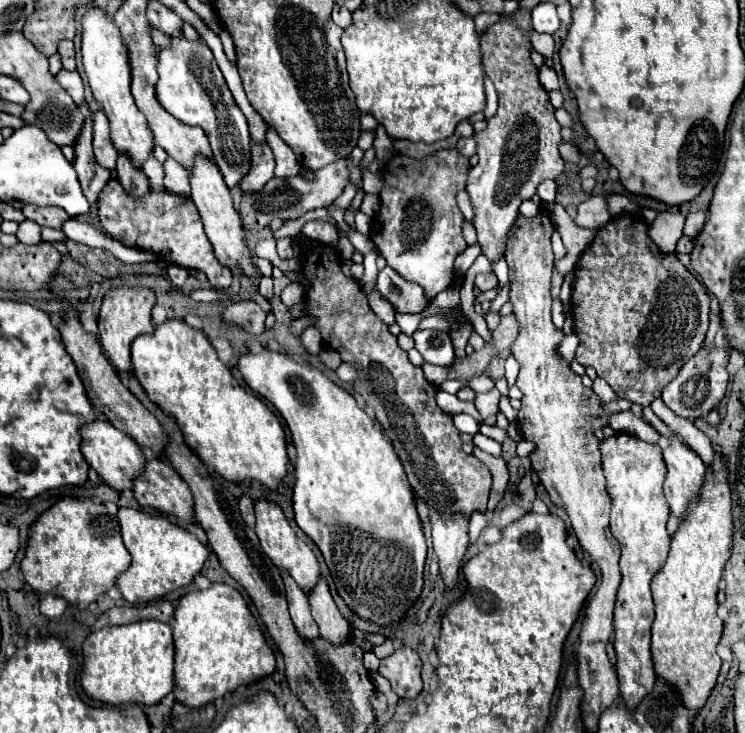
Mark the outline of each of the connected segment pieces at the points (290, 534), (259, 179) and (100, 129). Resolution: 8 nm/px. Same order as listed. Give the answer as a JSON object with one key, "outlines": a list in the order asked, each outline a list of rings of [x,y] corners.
{"outlines":[[[[265,498],[257,500],[255,502],[255,516],[257,516],[255,532],[259,536],[263,552],[273,560],[273,564],[277,568],[287,570],[293,576],[293,580],[305,592],[309,592],[311,586],[315,584],[315,580],[319,580],[319,562],[317,562],[317,556],[313,554],[313,550],[307,546],[307,542],[297,538],[297,534],[289,526],[289,522],[287,522],[287,518],[285,518],[285,514],[283,514],[283,510],[279,508],[277,502],[271,502],[271,500],[265,500]]],[[[261,142],[257,146],[251,146],[251,172],[239,184],[243,194],[251,194],[251,190],[263,188],[267,180],[273,178],[273,170],[275,170],[275,158],[269,144]]],[[[97,110],[93,114],[93,152],[99,164],[113,170],[117,160],[117,150],[109,138],[109,120],[103,110]]]]}

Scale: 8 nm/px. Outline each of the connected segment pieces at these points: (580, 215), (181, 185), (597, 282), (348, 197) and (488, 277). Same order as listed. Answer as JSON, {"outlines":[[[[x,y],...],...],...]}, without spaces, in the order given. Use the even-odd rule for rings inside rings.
{"outlines":[[[[599,194],[599,196],[589,196],[583,204],[577,208],[577,218],[575,222],[585,228],[601,228],[611,220],[611,212],[607,206],[607,198],[611,194]]],[[[171,156],[163,164],[163,170],[165,170],[165,188],[175,194],[189,196],[189,172]]],[[[631,214],[615,216],[603,226],[577,262],[571,296],[571,314],[577,322],[575,334],[581,340],[575,358],[583,366],[593,366],[597,376],[607,380],[617,396],[639,406],[649,406],[653,398],[661,396],[661,390],[679,372],[679,366],[701,348],[709,324],[709,296],[705,286],[675,254],[663,252],[647,232],[649,224]]],[[[349,182],[349,184],[347,184],[347,188],[343,190],[343,194],[333,202],[333,206],[335,206],[335,208],[347,208],[347,206],[353,202],[355,192],[357,192],[357,186]]],[[[487,272],[487,274],[477,274],[477,278],[475,278],[475,286],[479,288],[479,290],[491,290],[491,288],[495,288],[497,286],[497,276],[493,274],[493,272]]]]}

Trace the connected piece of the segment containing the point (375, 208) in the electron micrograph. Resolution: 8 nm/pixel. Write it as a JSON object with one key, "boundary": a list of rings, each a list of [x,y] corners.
{"boundary":[[[365,194],[365,198],[363,198],[363,204],[361,204],[361,208],[359,208],[363,214],[367,214],[367,216],[377,216],[377,212],[379,212],[379,196],[377,194]]]}

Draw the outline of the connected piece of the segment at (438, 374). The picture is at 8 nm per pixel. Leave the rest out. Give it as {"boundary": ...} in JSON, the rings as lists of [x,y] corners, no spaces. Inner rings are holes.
{"boundary":[[[423,364],[423,372],[425,372],[425,378],[431,382],[431,384],[441,384],[443,380],[447,380],[447,372],[449,368],[441,368],[441,366],[433,366],[433,364]]]}

